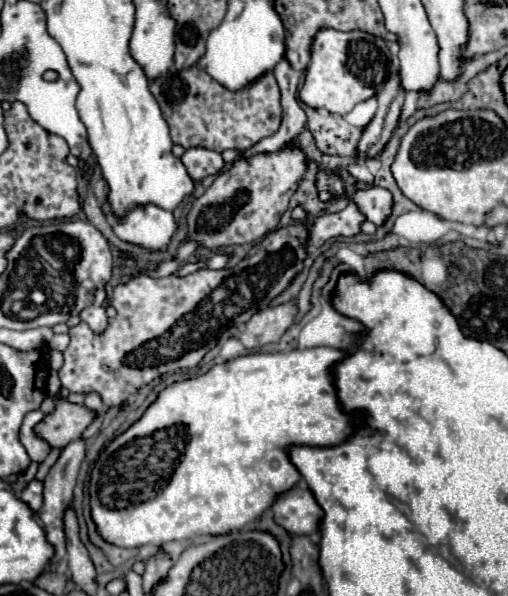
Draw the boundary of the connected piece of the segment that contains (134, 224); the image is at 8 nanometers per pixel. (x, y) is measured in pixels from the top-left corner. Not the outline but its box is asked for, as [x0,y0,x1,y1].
[100,186,176,250]

